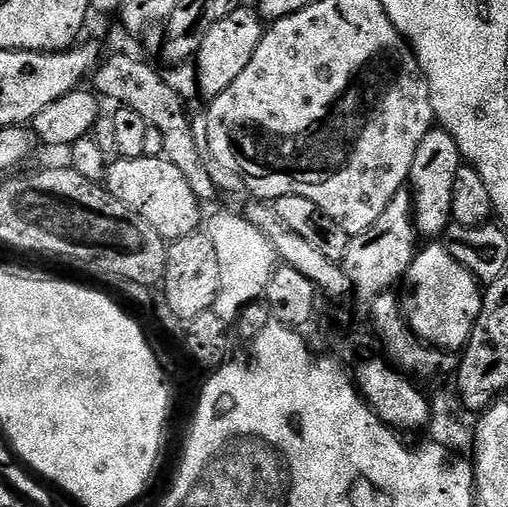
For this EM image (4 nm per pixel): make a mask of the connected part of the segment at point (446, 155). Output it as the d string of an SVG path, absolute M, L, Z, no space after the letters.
M432 128L413 156L413 168L409 179L411 201L415 204L415 229L427 240L438 239L447 227L452 225L451 205L453 204L453 180L457 180L457 168L461 165L461 155L457 140L448 130Z

